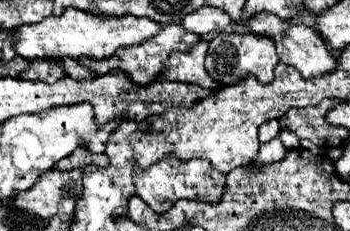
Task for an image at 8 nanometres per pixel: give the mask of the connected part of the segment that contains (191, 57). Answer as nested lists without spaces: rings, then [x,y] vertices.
[[[200,40],[190,52],[176,52],[168,60],[168,66],[164,68],[164,74],[160,78],[166,80],[180,80],[180,82],[192,82],[204,88],[214,88],[216,82],[210,78],[210,74],[204,68],[204,56],[208,50],[208,42]]]

